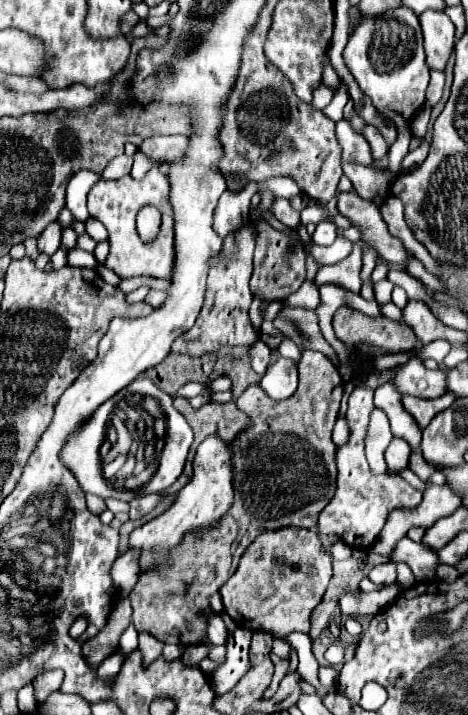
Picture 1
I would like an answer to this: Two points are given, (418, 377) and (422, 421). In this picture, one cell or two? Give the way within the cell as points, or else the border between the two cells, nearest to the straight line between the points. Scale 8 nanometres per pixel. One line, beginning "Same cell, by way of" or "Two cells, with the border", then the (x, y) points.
Two cells, with the border (401, 393), (411, 394), (412, 396), (417, 396), (418, 398), (436, 399), (440, 398), (441, 396), (444, 396), (444, 394), (446, 394), (447, 392)

